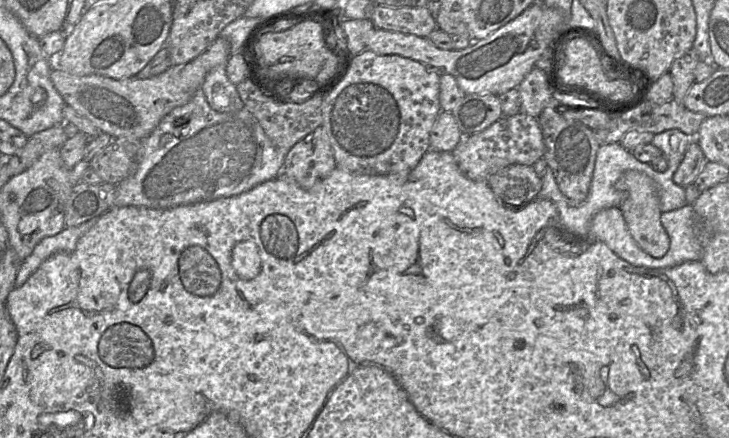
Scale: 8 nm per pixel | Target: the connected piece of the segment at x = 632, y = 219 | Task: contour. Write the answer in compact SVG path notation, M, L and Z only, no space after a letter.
M637 170L624 172L615 183L615 188L626 193L620 205L629 232L637 245L654 258L663 257L670 246L670 238L661 224L661 210L658 189L655 182L645 173Z

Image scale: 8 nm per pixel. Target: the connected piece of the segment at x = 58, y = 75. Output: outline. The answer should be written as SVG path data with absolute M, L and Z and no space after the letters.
M218 36L197 58L185 64L171 66L150 78L114 79L97 74L79 76L59 68L52 68L50 78L66 105L88 118L101 132L112 138L141 140L152 133L174 108L189 102L213 68L219 65L226 67L230 55L229 41Z

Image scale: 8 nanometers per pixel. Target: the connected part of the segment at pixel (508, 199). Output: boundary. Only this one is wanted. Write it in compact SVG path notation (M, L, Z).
M511 164L490 175L487 184L504 207L522 210L539 194L542 178L532 165Z

